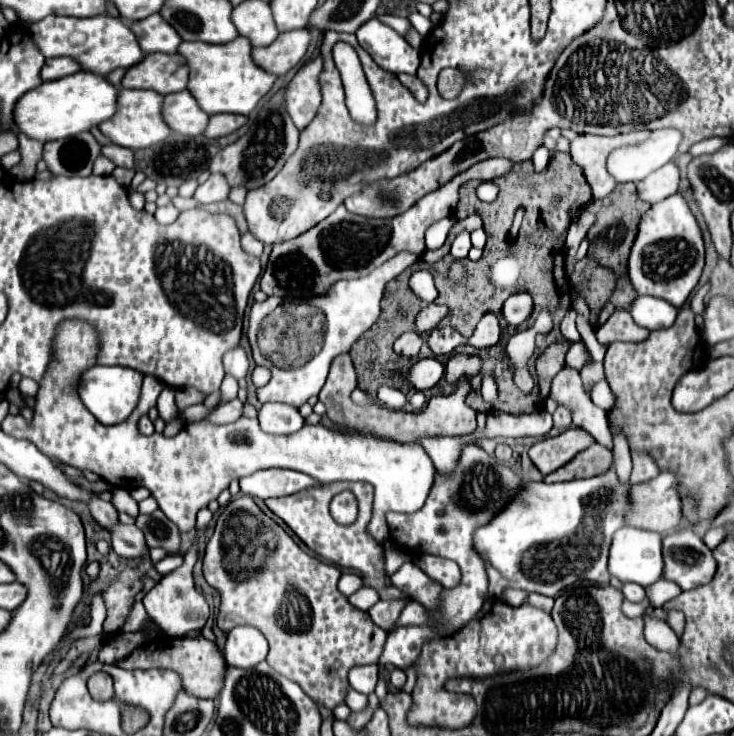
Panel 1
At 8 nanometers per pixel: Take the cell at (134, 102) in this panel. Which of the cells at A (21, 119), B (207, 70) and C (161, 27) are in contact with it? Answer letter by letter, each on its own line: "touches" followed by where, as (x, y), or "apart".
A: touches (115, 112)
B: apart
C: apart

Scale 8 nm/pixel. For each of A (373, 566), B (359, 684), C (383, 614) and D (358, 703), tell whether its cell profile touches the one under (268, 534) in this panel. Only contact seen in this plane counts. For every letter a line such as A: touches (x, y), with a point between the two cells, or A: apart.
A: touches (330, 562)
B: touches (356, 665)
C: touches (375, 623)
D: touches (345, 694)

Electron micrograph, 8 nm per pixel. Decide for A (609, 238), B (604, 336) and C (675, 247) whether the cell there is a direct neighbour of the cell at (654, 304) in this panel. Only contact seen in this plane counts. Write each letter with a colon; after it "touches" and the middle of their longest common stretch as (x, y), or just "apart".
A: touches (631, 302)
B: touches (637, 322)
C: touches (660, 297)

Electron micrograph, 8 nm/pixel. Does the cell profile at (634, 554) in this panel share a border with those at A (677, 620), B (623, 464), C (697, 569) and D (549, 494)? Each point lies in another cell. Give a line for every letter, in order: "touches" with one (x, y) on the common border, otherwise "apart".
A: apart
B: apart
C: touches (663, 556)
D: touches (610, 547)

